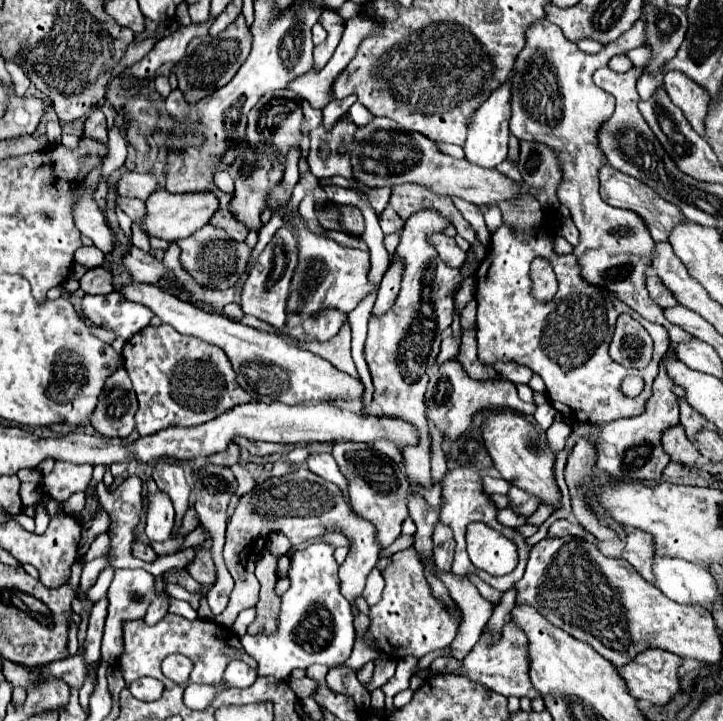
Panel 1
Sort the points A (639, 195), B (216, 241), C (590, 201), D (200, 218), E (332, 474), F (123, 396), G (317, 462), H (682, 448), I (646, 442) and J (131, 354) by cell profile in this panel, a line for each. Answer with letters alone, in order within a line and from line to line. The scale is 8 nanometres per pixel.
A
B
C
D
E G
F
H
I
J

